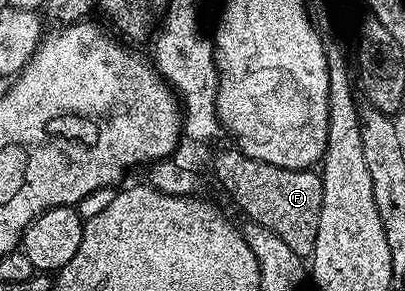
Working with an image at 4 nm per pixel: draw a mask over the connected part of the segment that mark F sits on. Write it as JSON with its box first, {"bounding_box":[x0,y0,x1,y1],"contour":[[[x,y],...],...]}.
{"bounding_box":[215,146,323,258],"contour":[[[228,146],[215,156],[215,176],[227,191],[228,198],[244,212],[248,221],[273,231],[294,254],[302,258],[310,257],[315,251],[323,197],[323,182],[318,171],[257,162],[238,148]]]}

